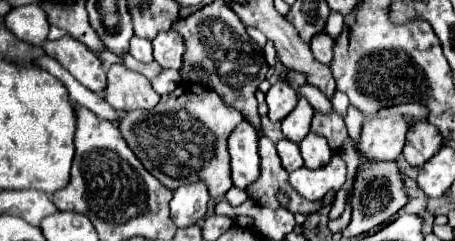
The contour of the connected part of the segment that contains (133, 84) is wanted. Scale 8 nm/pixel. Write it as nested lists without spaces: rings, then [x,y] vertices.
[[[114,64],[108,70],[108,88],[106,100],[118,112],[130,110],[150,110],[160,102],[160,96],[152,90],[150,80],[134,70],[124,68],[122,64]]]

